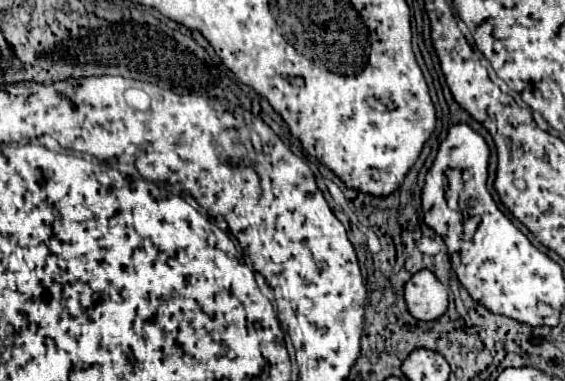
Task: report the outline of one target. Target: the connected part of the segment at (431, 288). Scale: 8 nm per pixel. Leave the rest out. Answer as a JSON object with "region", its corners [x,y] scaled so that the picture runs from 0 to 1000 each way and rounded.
{"region":[[[761,709],[736,714],[715,751],[722,819],[740,840],[772,840],[793,808],[793,761]]]}

